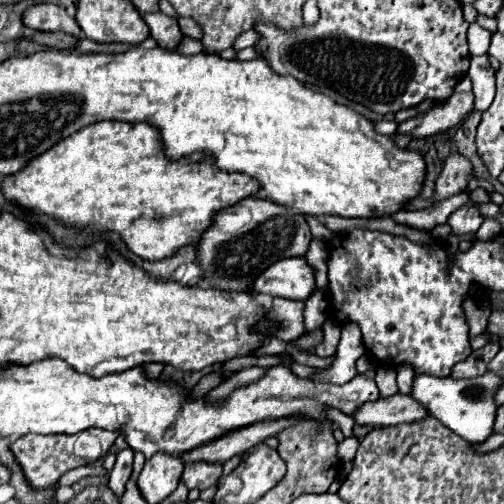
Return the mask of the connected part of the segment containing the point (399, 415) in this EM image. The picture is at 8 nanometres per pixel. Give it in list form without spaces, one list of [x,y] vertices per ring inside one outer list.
[[[394,394],[390,398],[380,398],[376,402],[368,402],[360,406],[354,414],[356,424],[374,424],[374,426],[396,426],[408,422],[420,422],[428,416],[428,410],[422,408],[420,402],[412,400],[412,396]]]

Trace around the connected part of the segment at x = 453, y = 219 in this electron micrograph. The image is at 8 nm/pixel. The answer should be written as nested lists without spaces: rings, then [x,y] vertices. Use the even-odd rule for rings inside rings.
[[[464,204],[462,208],[458,208],[456,212],[450,214],[448,224],[452,226],[454,234],[466,234],[466,232],[476,232],[482,224],[482,214],[476,208],[476,204]]]

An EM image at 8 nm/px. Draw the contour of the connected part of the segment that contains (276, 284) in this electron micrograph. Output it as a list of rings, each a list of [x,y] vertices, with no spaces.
[[[284,258],[266,268],[252,282],[252,290],[272,298],[306,300],[314,292],[314,272],[304,258]]]

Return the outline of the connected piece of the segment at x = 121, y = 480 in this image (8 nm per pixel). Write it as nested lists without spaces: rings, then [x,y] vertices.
[[[132,448],[120,450],[118,456],[116,456],[116,464],[114,464],[112,472],[108,474],[108,488],[116,496],[122,496],[124,494],[126,480],[130,478],[130,472],[132,472],[132,458],[134,458],[134,450]]]

